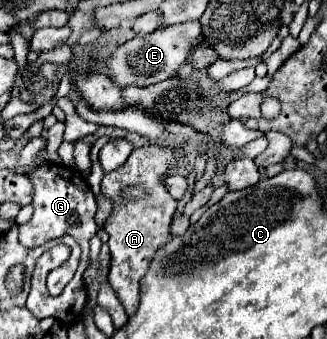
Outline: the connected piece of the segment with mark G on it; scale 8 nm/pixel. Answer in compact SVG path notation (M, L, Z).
M38 135L38 137L32 137L20 149L20 155L18 155L18 169L22 169L22 173L26 173L34 185L34 201L32 201L34 215L28 223L20 225L20 245L32 249L50 239L72 235L82 247L82 261L80 261L80 271L76 279L76 287L80 287L82 273L88 267L88 241L98 229L95 221L96 199L88 183L80 177L80 173L74 167L64 167L50 161L36 161L42 149L44 149L44 139Z

